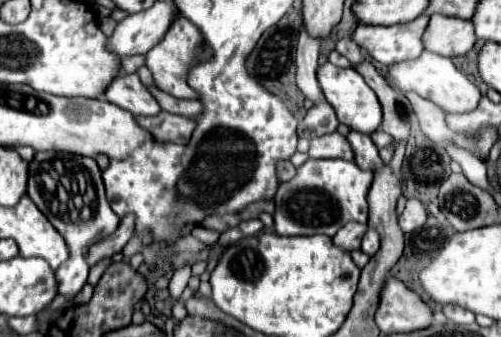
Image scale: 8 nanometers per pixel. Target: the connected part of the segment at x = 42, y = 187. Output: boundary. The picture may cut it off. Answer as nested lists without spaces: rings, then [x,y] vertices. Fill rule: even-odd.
[[[36,152],[32,162],[28,164],[28,196],[52,222],[52,226],[64,236],[70,248],[68,262],[62,264],[60,270],[56,270],[58,296],[64,296],[64,308],[70,308],[74,306],[74,298],[86,284],[86,252],[90,244],[100,242],[104,236],[112,234],[118,228],[120,218],[112,212],[104,196],[104,184],[96,160],[88,156],[66,152]]]

